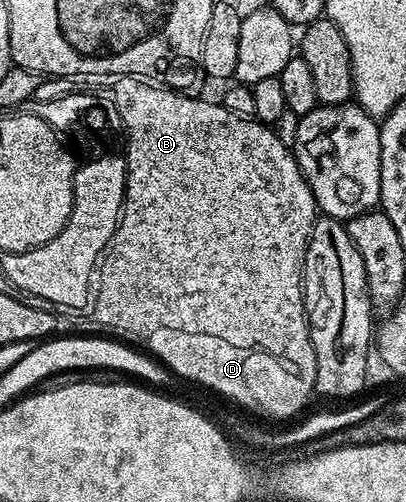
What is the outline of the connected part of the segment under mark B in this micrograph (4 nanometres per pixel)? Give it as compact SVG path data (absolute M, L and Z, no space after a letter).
M134 81L114 85L114 96L109 100L116 103L116 116L124 119L126 127L126 195L118 225L96 266L96 292L92 297L92 307L104 322L105 332L113 335L117 329L122 329L122 339L130 333L154 333L158 325L178 325L178 329L202 329L202 333L218 333L218 337L226 337L226 341L234 341L234 345L246 345L246 349L262 349L262 353L266 353L266 365L274 369L274 361L278 361L278 369L270 373L274 381L254 385L254 393L262 393L262 405L270 409L270 419L294 417L312 398L312 383L316 379L316 355L310 347L310 323L304 316L304 266L306 245L316 220L314 196L291 146L280 143L277 132L271 126L257 119L229 113L220 103L214 102L213 105L210 101L197 101L194 97L186 96L190 95L169 87L165 93L154 93L154 87L142 89L142 85L134 85Z

